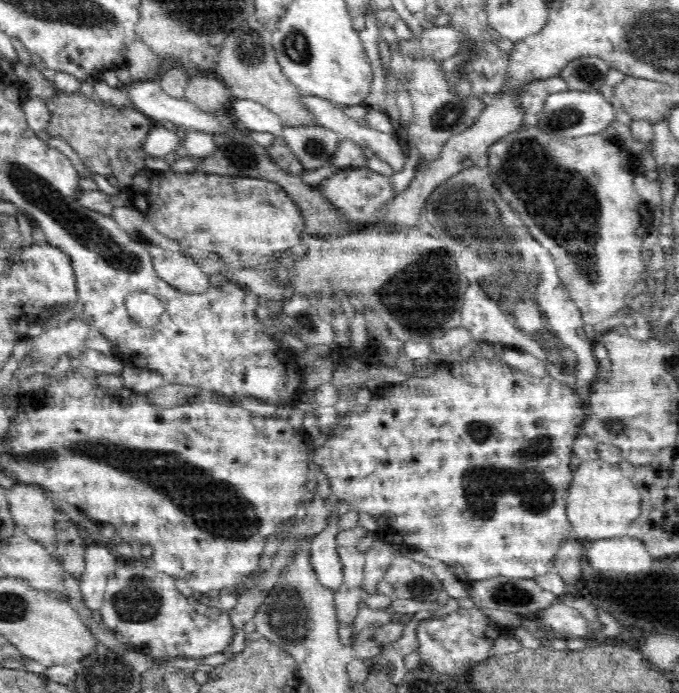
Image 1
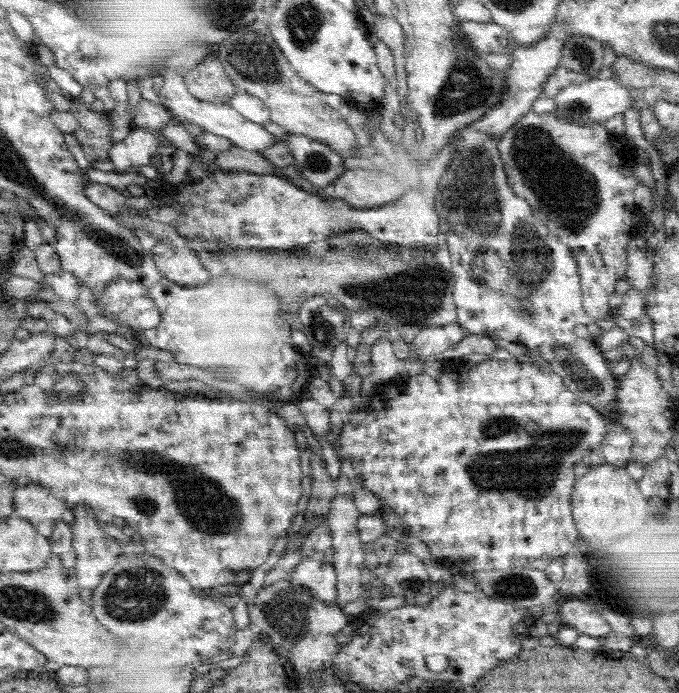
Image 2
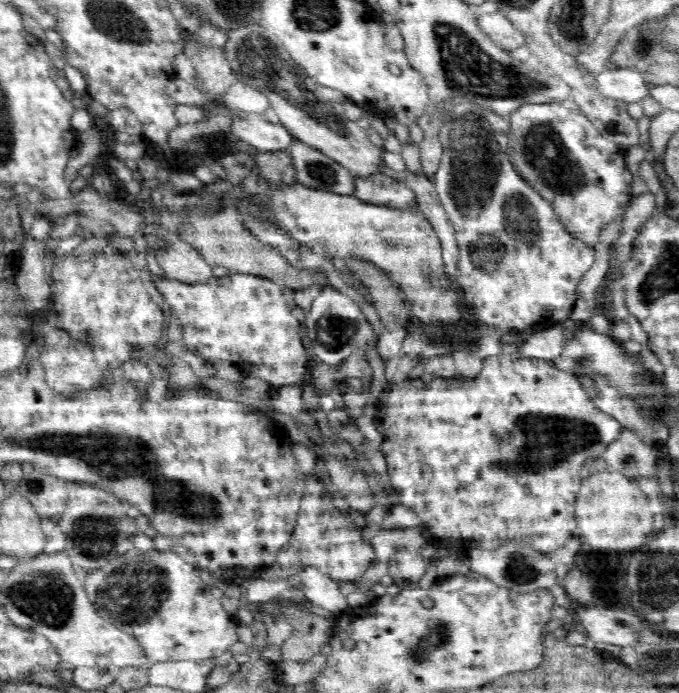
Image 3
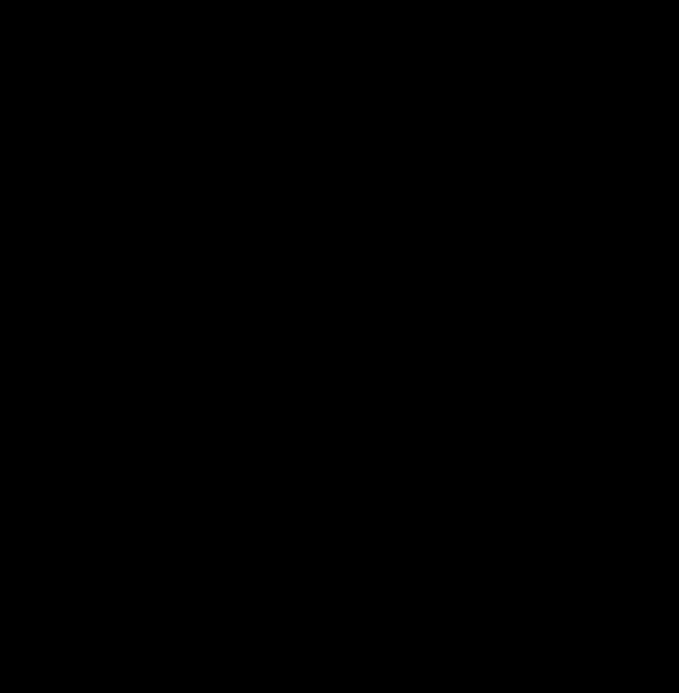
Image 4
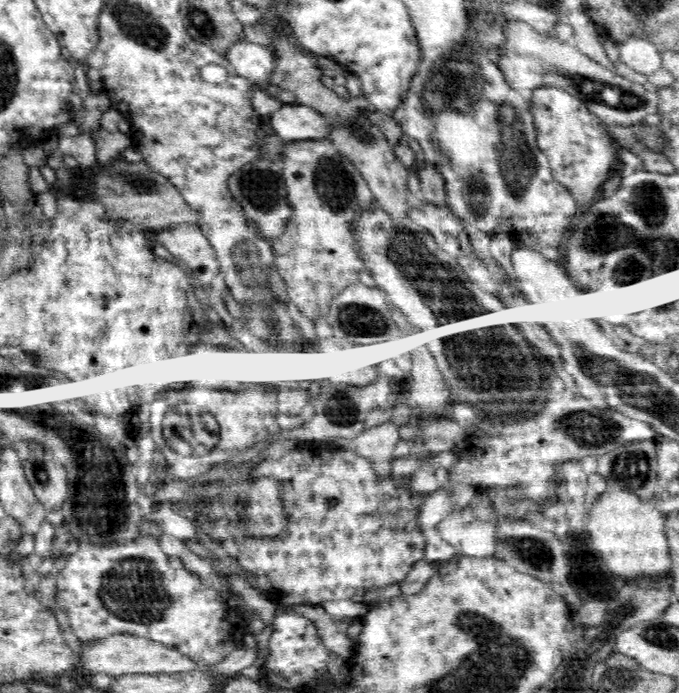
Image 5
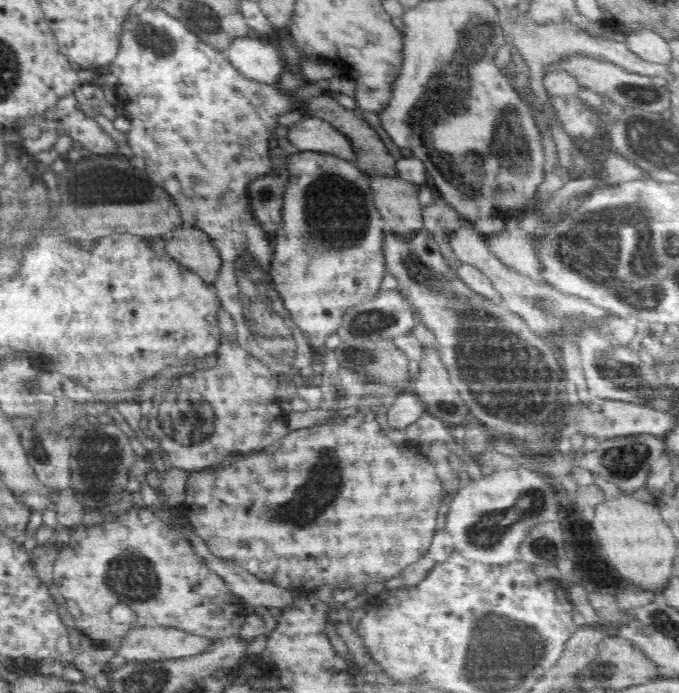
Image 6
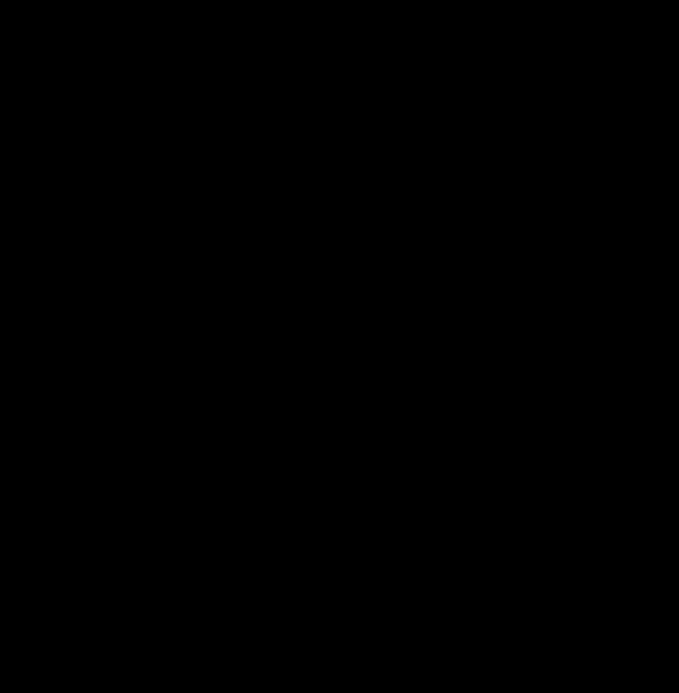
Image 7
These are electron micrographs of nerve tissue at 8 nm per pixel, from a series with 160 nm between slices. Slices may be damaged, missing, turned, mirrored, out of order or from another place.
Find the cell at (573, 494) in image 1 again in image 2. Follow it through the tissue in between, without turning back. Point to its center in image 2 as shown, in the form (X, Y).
(606, 504)

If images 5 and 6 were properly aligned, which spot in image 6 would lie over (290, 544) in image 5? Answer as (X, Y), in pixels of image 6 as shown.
(288, 532)

